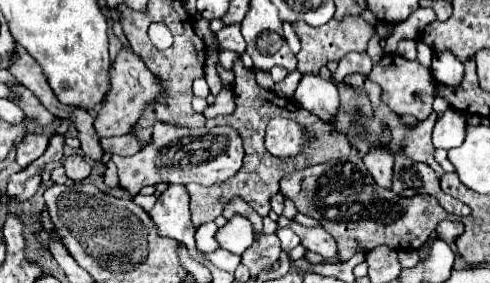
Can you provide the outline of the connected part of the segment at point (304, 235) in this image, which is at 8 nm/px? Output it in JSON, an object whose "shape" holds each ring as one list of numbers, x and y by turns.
{"shape":[[288,219,286,225,300,237,300,243,314,253,320,253,328,261,336,259,336,241,322,227,302,227,300,223]]}

